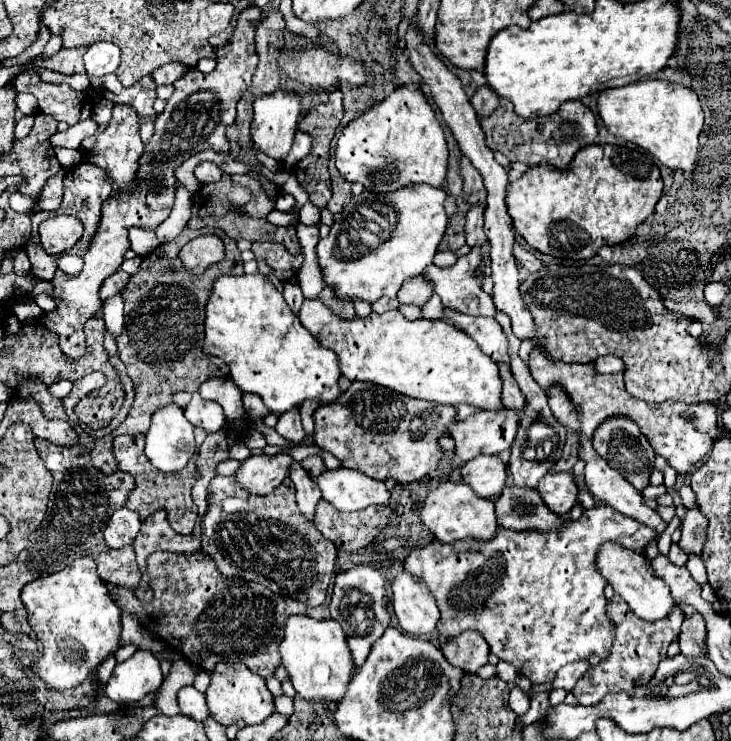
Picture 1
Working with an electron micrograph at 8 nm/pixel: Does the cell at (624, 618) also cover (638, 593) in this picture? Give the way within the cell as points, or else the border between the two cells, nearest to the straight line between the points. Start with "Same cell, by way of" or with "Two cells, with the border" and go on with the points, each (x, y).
Two cells, with the border (616, 595), (627, 602), (631, 610), (638, 617), (648, 621), (665, 619), (676, 603)

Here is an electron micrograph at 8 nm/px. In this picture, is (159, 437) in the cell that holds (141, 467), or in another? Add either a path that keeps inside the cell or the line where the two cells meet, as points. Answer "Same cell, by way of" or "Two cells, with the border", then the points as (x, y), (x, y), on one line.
Two cells, with the border (144, 433), (145, 456), (149, 458), (155, 468), (163, 472), (181, 471), (189, 463), (189, 460), (195, 456)

